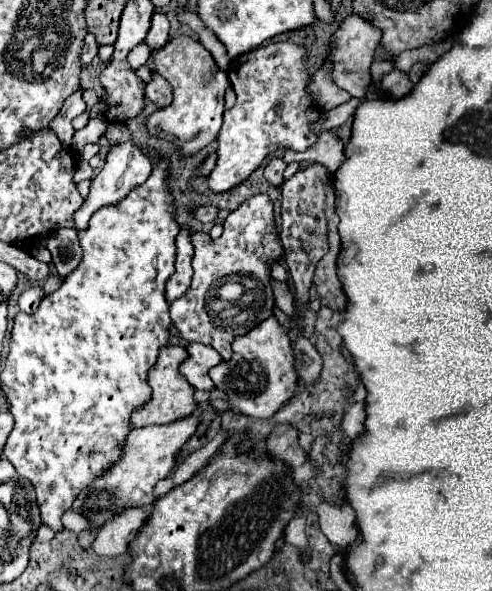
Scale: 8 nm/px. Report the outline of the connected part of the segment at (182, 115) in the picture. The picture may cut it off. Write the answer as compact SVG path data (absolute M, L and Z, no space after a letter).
M175 37L163 49L153 55L155 71L165 77L173 87L173 103L165 109L157 109L147 119L147 129L159 139L175 141L185 155L207 147L223 123L223 95L225 95L225 73L219 71L211 53L191 37Z

